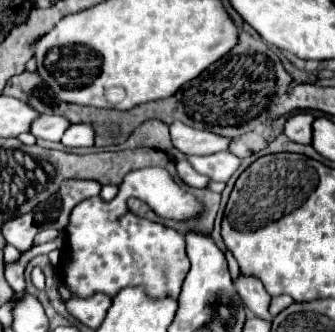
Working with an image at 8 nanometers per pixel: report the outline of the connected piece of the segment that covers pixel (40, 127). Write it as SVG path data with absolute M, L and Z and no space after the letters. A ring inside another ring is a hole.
M40 116L38 122L34 122L32 126L32 134L36 138L44 138L44 140L54 140L60 142L62 134L70 128L70 120L64 116Z

